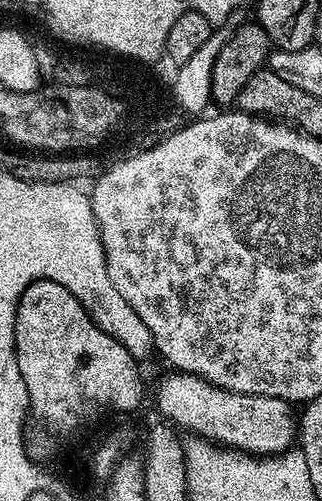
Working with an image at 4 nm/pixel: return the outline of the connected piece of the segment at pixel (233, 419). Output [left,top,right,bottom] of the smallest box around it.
[156,371,298,456]

